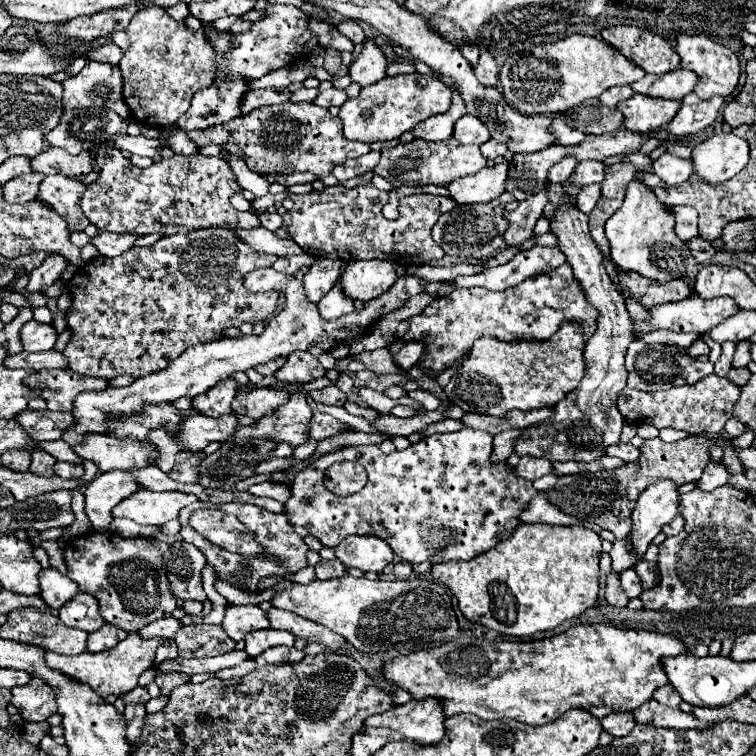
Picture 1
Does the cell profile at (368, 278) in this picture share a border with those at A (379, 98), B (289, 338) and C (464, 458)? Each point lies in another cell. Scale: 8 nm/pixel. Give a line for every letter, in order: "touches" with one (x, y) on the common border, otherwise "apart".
A: apart
B: touches (382, 293)
C: apart

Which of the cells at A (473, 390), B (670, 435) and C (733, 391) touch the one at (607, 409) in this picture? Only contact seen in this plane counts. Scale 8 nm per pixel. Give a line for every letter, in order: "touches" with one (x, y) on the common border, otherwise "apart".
A: touches (582, 376)
B: apart
C: touches (616, 406)

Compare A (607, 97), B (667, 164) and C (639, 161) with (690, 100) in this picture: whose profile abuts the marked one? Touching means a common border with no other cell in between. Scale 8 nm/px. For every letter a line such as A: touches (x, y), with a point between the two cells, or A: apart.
A: apart
B: apart
C: apart

